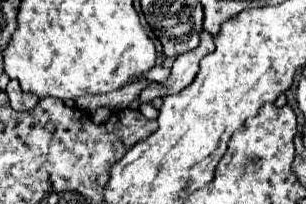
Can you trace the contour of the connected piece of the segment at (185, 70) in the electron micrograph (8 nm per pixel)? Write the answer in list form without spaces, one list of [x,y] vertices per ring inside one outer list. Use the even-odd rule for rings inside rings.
[[[202,31],[202,37],[200,37],[200,47],[180,55],[174,65],[172,65],[172,73],[168,75],[168,79],[164,83],[150,83],[142,93],[140,93],[140,103],[144,101],[152,101],[156,97],[166,97],[166,95],[172,95],[172,93],[180,93],[182,89],[186,89],[196,73],[198,73],[198,63],[204,55],[212,53],[214,51],[214,37],[208,35],[208,31]]]

